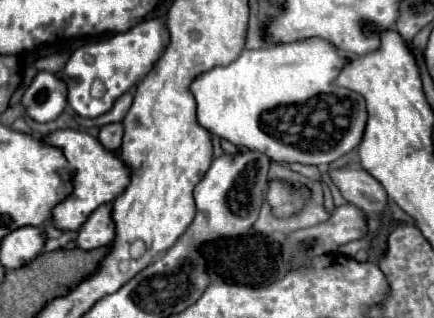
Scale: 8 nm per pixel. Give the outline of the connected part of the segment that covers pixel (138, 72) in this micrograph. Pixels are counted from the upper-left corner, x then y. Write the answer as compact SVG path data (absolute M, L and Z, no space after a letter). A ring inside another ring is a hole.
M148 18L140 22L136 28L124 34L114 34L110 38L102 38L98 42L88 42L74 50L56 76L66 84L68 90L68 104L72 110L82 118L98 118L112 110L114 102L128 92L132 86L136 86L160 60L166 46L170 42L170 34L166 28L164 18ZM94 80L104 82L104 94L94 96L92 84Z

